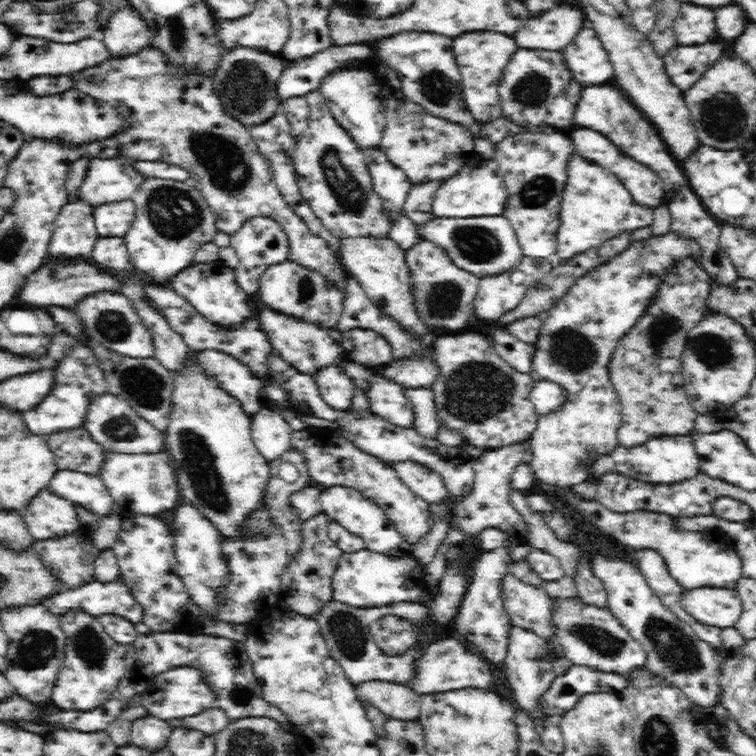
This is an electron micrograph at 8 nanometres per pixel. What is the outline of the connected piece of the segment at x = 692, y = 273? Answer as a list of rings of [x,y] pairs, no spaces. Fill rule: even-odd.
[[[691,258],[684,260],[680,267],[673,269],[651,305],[649,312],[640,320],[633,330],[619,341],[612,358],[608,363],[609,379],[620,397],[623,412],[621,424],[617,430],[618,442],[622,445],[639,445],[648,442],[652,437],[688,435],[692,432],[697,418],[696,410],[691,406],[681,369],[668,372],[662,364],[664,360],[680,361],[687,345],[688,332],[708,314],[706,300],[710,296],[710,276],[700,262]]]

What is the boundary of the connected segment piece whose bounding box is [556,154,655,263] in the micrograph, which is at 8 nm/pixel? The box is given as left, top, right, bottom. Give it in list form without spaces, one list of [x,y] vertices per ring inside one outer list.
[[[572,154],[561,204],[557,230],[556,256],[566,263],[587,250],[598,248],[619,232],[648,227],[653,223],[654,207],[638,203],[616,173]]]

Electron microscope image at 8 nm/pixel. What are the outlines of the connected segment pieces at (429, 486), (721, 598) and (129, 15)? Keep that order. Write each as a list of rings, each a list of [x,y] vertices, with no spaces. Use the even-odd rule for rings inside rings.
[[[413,460],[394,461],[390,465],[398,478],[428,503],[440,502],[448,495],[443,478],[432,469]]]
[[[685,589],[680,603],[697,621],[720,628],[734,627],[743,611],[743,604],[736,589]]]
[[[130,3],[123,4],[110,18],[108,26],[99,35],[110,49],[110,56],[121,57],[128,53],[137,53],[148,47],[154,40],[154,29],[148,25],[146,17],[132,7]]]

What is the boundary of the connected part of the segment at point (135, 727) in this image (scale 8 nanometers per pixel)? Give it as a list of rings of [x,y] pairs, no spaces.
[[[148,714],[135,718],[131,724],[134,745],[150,752],[167,747],[166,744],[172,730],[168,721]]]

